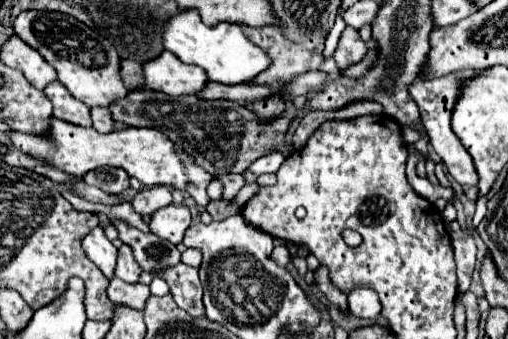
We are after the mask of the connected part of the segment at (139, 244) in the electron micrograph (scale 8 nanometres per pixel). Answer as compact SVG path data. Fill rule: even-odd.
M110 219L118 229L120 241L132 247L134 259L144 271L154 271L158 267L172 267L180 261L180 251L172 243L158 239L154 233L142 233L136 227L130 227L124 219Z

